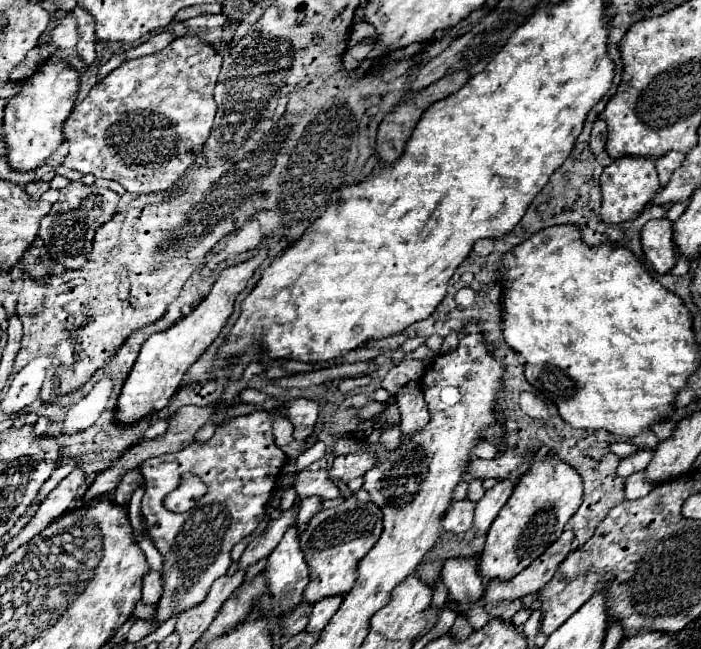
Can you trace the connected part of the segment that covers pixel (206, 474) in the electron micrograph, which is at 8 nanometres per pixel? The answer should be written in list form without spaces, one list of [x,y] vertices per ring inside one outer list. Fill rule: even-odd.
[[[253,412],[221,424],[205,444],[195,442],[179,452],[151,458],[141,466],[145,478],[141,508],[147,532],[163,556],[163,596],[151,618],[155,626],[199,606],[207,598],[211,584],[231,566],[231,548],[261,524],[283,464],[285,454],[273,438],[273,418],[267,412]],[[183,472],[205,480],[209,492],[197,500],[195,508],[175,514],[163,506],[163,498],[177,488],[177,478]]]

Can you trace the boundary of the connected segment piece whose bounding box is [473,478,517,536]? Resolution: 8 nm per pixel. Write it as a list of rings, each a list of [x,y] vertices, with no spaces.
[[[505,478],[499,480],[491,490],[485,492],[485,496],[475,504],[475,522],[473,526],[479,530],[479,536],[485,536],[485,532],[489,530],[491,522],[495,520],[495,516],[499,514],[499,510],[505,506],[505,502],[509,500],[513,488],[515,488],[517,480],[513,478]]]

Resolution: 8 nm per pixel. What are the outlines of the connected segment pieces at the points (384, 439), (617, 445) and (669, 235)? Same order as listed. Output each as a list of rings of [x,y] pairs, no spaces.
[[[399,426],[385,428],[385,430],[381,432],[381,444],[385,446],[385,450],[387,450],[387,452],[397,450],[397,448],[399,448],[399,444],[401,444],[401,430],[399,430]]]
[[[614,442],[610,445],[610,450],[621,459],[636,452],[637,447],[629,442]]]
[[[667,218],[649,220],[641,230],[641,246],[645,260],[657,274],[667,274],[675,260],[675,246],[673,246],[673,224]]]

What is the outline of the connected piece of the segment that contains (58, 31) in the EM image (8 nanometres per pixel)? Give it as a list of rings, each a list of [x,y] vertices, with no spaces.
[[[67,12],[67,16],[59,22],[59,26],[51,32],[51,40],[59,48],[73,48],[79,42],[77,34],[77,20],[73,18],[73,12]]]

